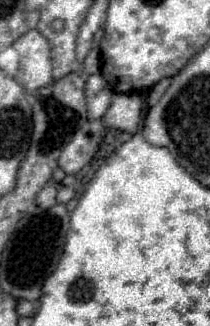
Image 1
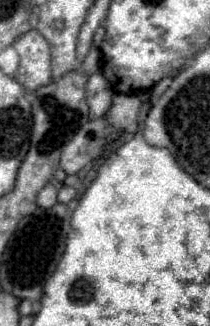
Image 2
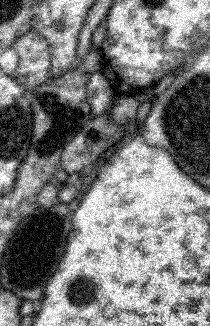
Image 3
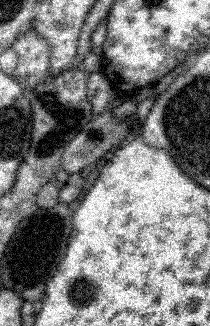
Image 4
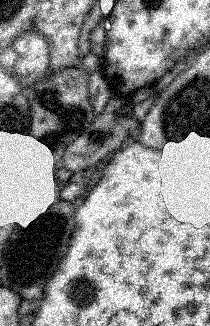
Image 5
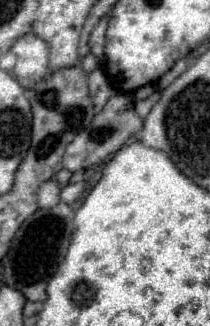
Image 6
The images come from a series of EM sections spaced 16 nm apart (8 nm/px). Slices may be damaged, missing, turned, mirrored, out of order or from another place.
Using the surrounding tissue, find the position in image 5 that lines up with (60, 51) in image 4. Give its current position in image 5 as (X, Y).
(61, 49)

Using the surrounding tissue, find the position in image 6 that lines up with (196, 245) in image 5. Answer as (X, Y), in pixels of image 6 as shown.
(195, 243)

